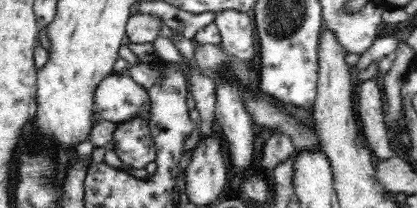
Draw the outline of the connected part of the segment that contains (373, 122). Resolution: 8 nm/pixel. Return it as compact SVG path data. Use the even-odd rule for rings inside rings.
M377 78L364 81L360 87L356 111L368 147L376 159L396 157L385 123L386 99L383 99Z

